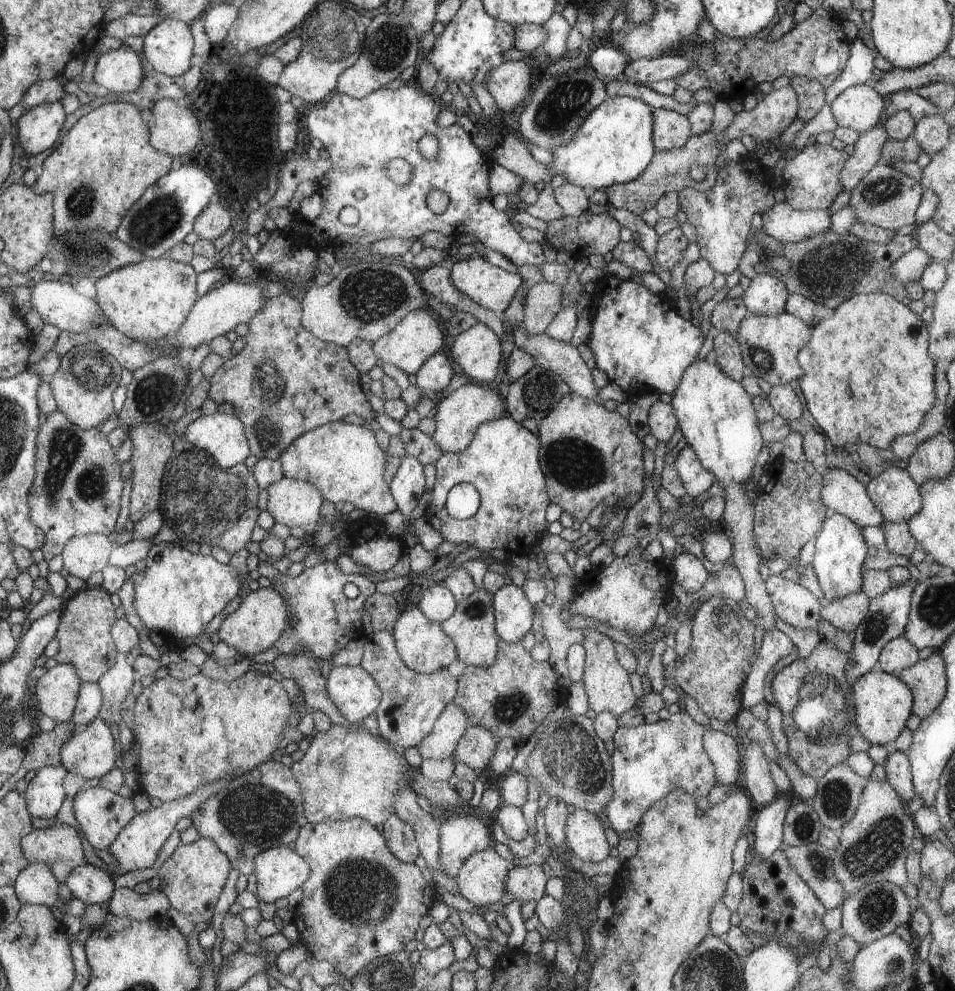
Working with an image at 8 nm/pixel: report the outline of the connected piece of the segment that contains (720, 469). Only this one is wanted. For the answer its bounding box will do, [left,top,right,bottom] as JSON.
[671,360,762,486]

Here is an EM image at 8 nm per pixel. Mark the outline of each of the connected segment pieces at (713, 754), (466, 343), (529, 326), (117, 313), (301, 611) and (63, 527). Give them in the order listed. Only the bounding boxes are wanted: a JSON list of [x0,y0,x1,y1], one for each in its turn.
[[705,727,740,785],[447,322,504,384],[524,280,563,335],[95,256,198,343],[274,560,376,662],[28,410,124,560]]

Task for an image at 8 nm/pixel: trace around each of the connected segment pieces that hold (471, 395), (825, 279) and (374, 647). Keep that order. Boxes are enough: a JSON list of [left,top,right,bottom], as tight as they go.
[[432,383,508,454],[741,230,918,309],[361,631,456,752]]

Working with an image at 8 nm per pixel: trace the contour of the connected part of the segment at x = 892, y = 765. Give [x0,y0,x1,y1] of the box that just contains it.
[881,748,916,805]

